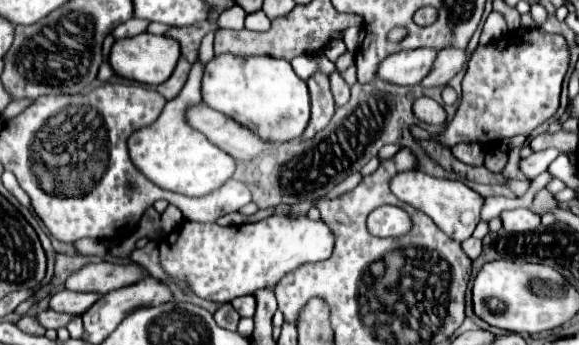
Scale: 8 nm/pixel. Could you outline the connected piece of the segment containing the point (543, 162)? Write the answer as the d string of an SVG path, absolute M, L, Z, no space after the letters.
M545 149L541 153L531 153L529 157L519 161L519 169L527 179L535 179L537 175L541 175L543 171L547 171L549 163L559 155L557 149Z

